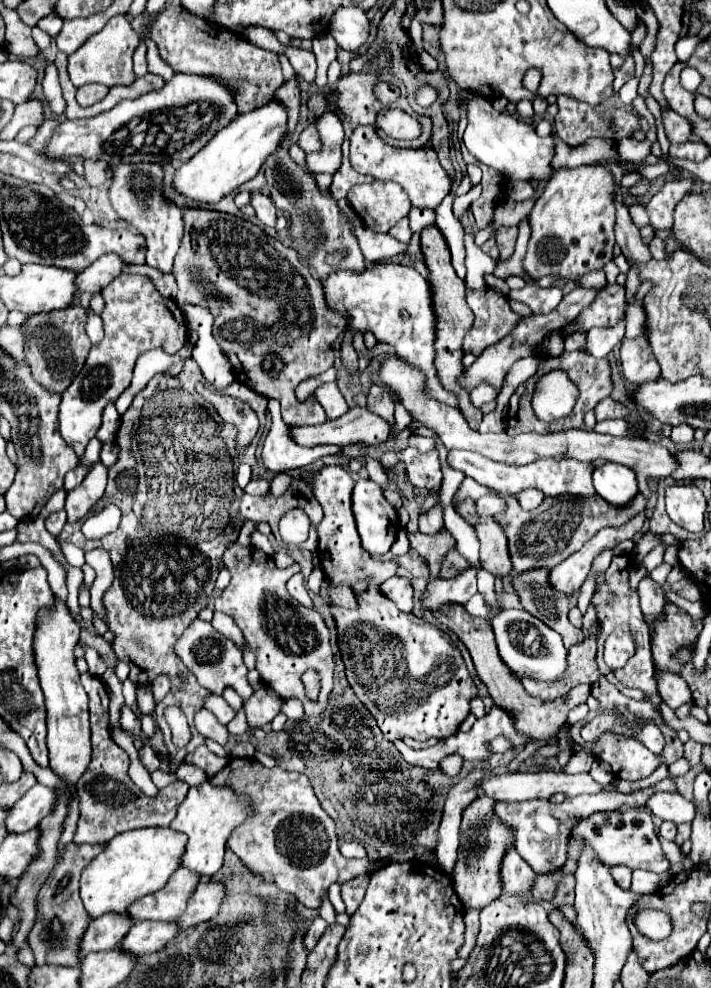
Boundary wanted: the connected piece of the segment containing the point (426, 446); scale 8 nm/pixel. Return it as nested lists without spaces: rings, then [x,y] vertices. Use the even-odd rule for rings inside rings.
[[[411,434],[409,436],[409,446],[415,446],[421,452],[429,452],[435,448],[435,440],[429,436],[419,436],[419,434]]]

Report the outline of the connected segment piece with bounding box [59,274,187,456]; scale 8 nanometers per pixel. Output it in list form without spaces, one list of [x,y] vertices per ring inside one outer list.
[[[121,274],[101,290],[101,296],[105,298],[105,310],[101,314],[105,338],[99,346],[91,348],[83,370],[61,394],[59,406],[61,436],[77,456],[83,456],[85,446],[101,428],[101,414],[107,398],[117,398],[129,386],[135,360],[153,348],[163,348],[165,352],[175,354],[187,342],[187,324],[177,302],[163,298],[151,278]]]

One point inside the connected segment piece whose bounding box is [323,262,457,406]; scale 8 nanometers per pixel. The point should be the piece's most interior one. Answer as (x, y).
(376, 299)

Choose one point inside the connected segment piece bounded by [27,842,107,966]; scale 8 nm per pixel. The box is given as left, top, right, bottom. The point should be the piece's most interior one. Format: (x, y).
(54, 939)

